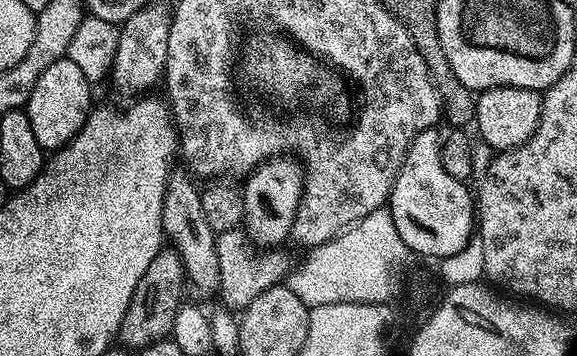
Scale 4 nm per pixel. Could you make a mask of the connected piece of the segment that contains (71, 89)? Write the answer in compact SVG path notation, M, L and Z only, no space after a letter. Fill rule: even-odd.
M67 58L42 70L42 78L34 82L34 90L28 99L26 111L30 118L30 130L34 130L34 138L38 138L45 150L64 148L80 133L88 120L88 113L94 107L92 88L93 81L88 80L86 74Z

